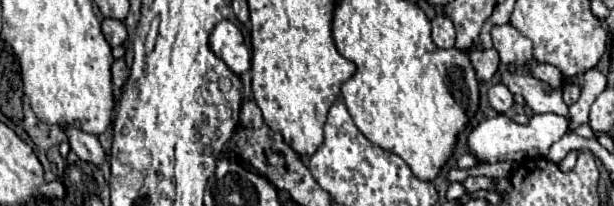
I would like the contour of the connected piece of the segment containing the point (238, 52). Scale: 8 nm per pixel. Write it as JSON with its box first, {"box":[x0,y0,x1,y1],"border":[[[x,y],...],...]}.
{"box":[210,19,250,75],"border":[[[224,19],[214,27],[210,35],[210,49],[226,63],[232,73],[242,75],[250,69],[250,51],[244,45],[244,37],[234,23]]]}

